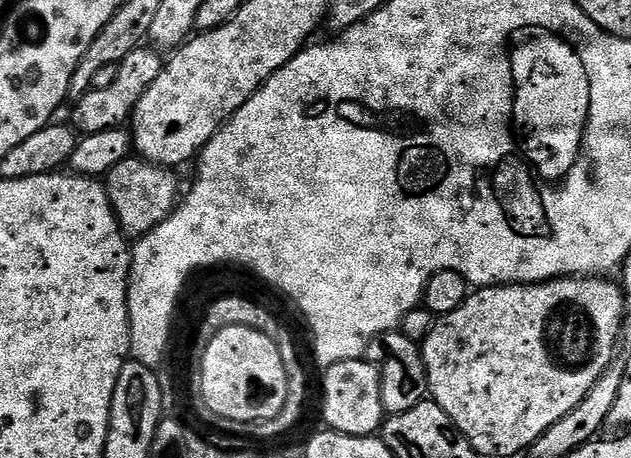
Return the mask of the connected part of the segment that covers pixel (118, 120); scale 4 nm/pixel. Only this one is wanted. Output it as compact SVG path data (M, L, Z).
M151 46L134 48L118 64L117 78L113 78L111 85L92 88L74 105L74 127L83 134L124 127L135 113L137 102L141 102L141 94L145 94L145 90L149 90L149 86L153 86L153 82L157 82L157 74L163 72L165 60L164 57L161 58L158 55L162 56Z

